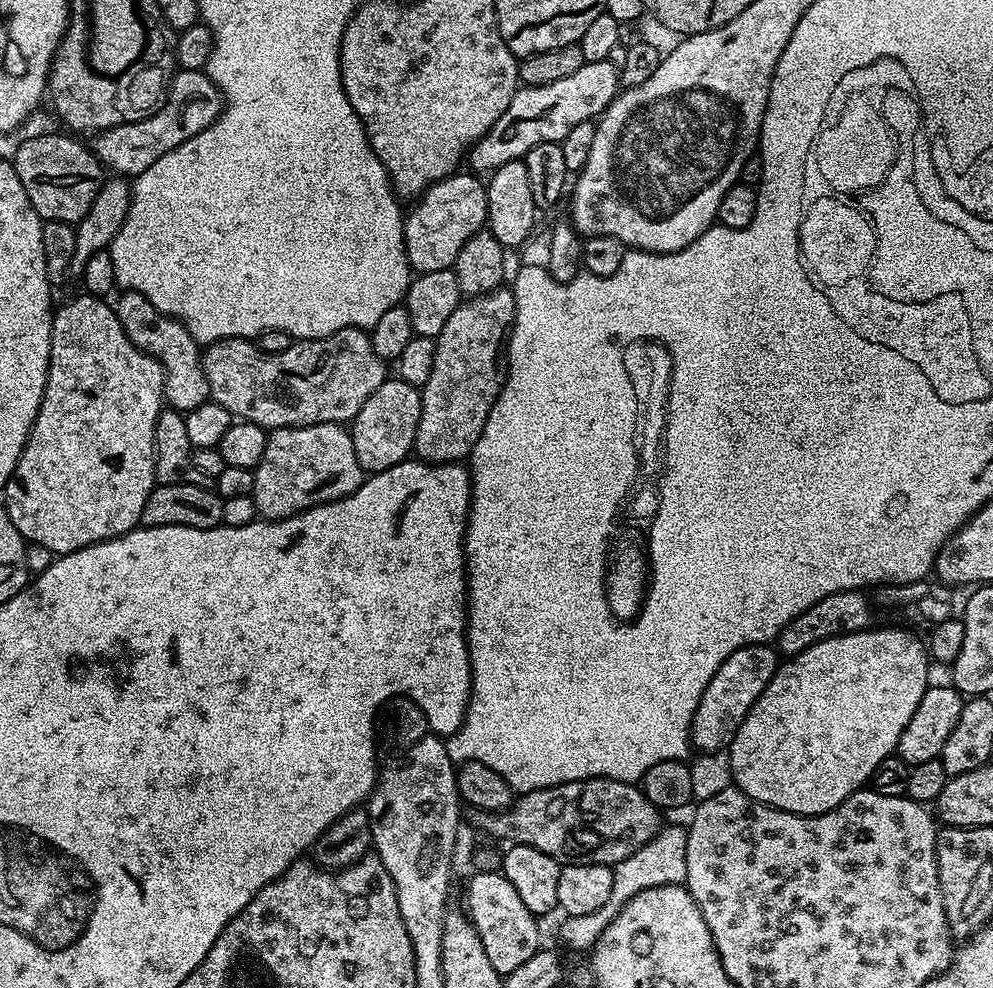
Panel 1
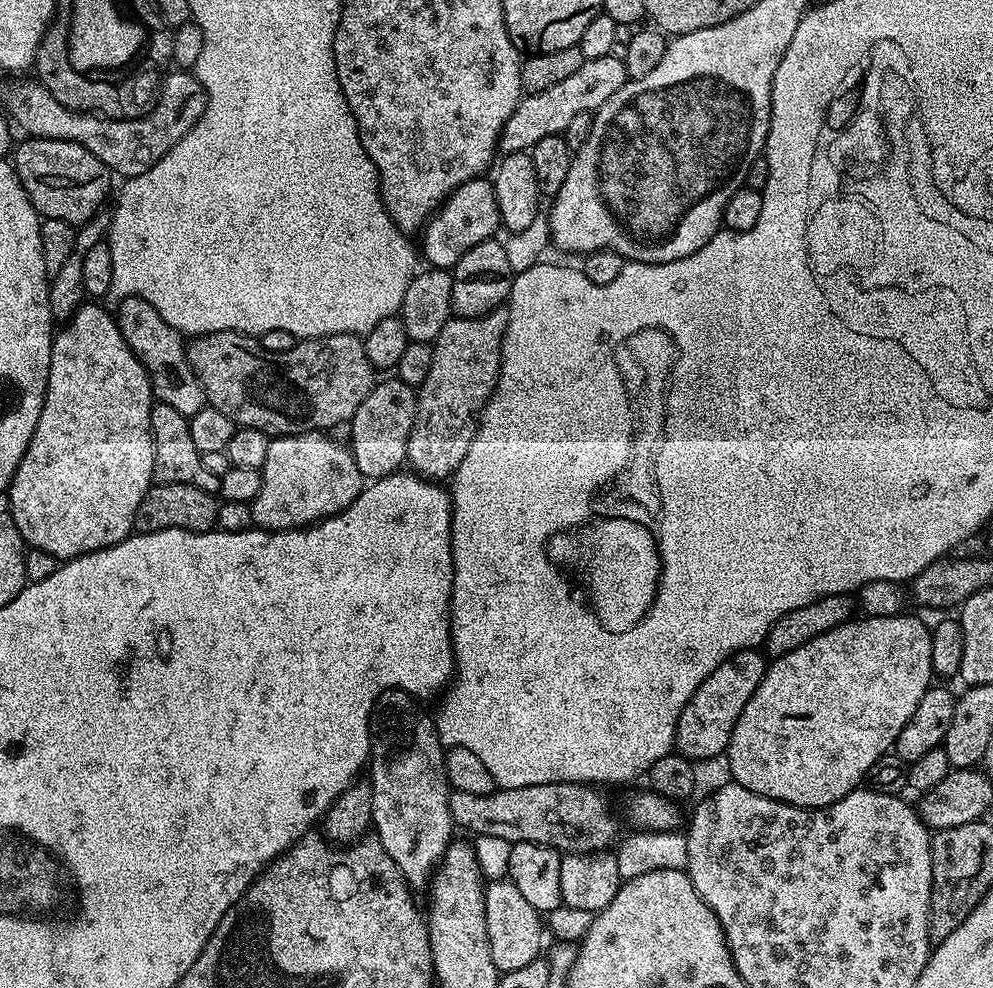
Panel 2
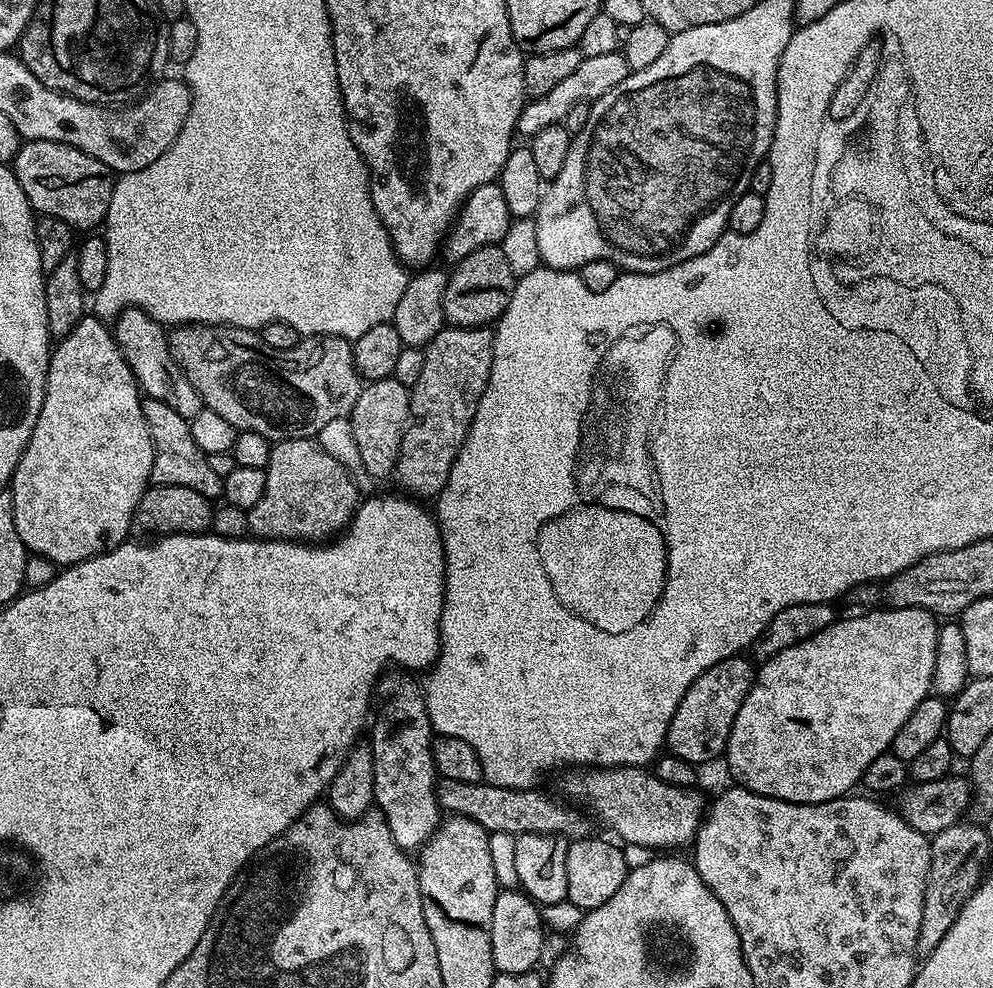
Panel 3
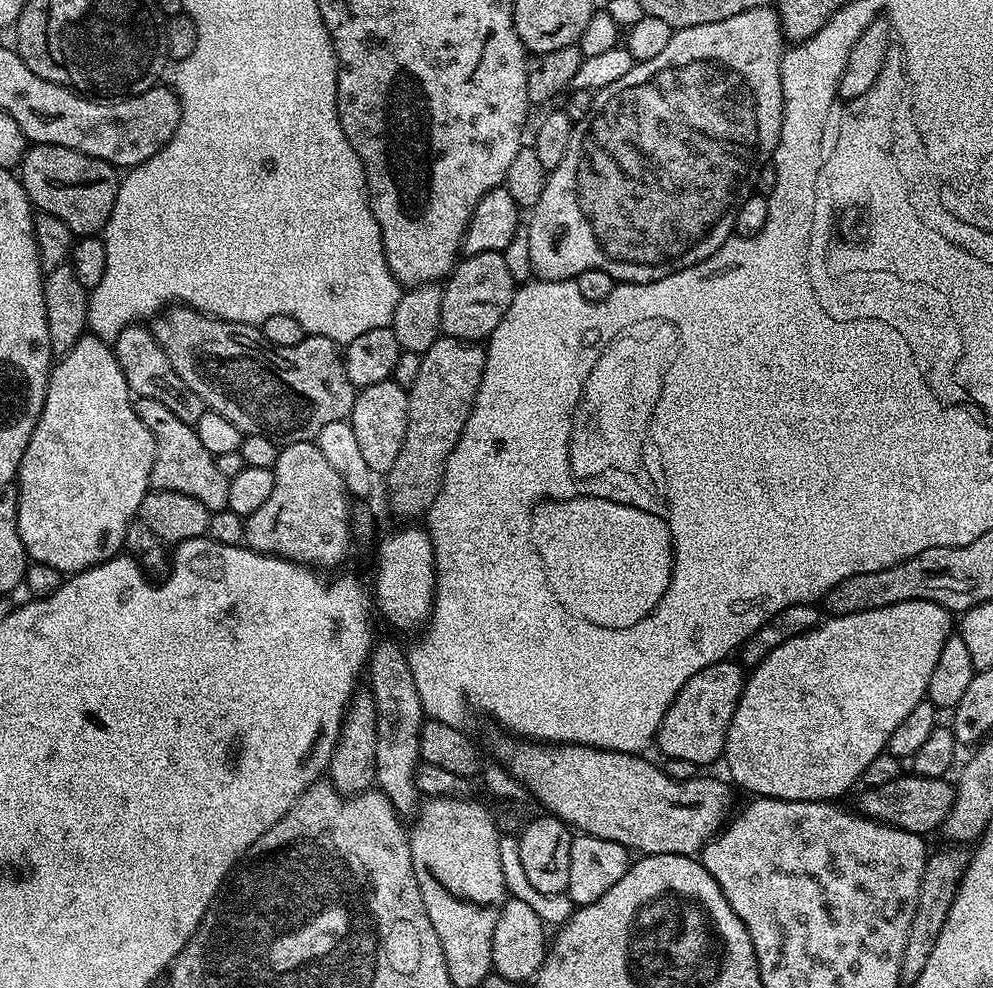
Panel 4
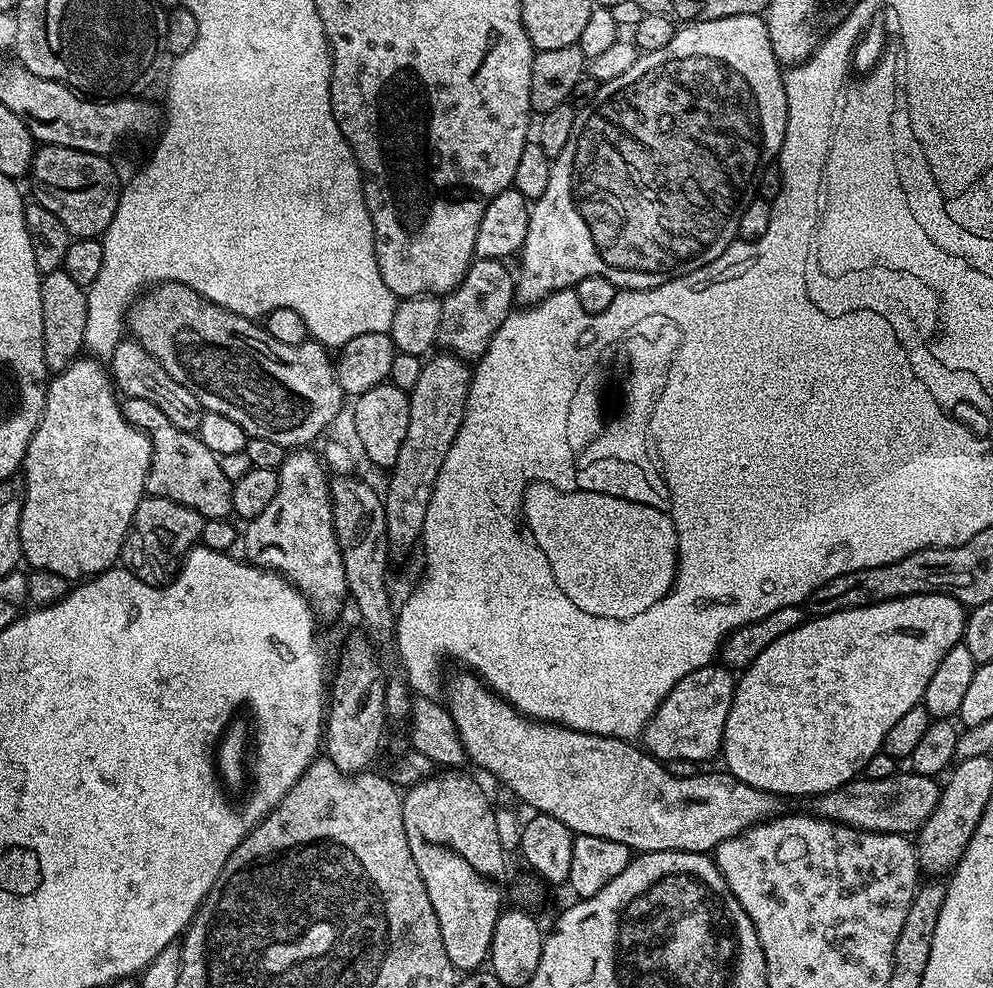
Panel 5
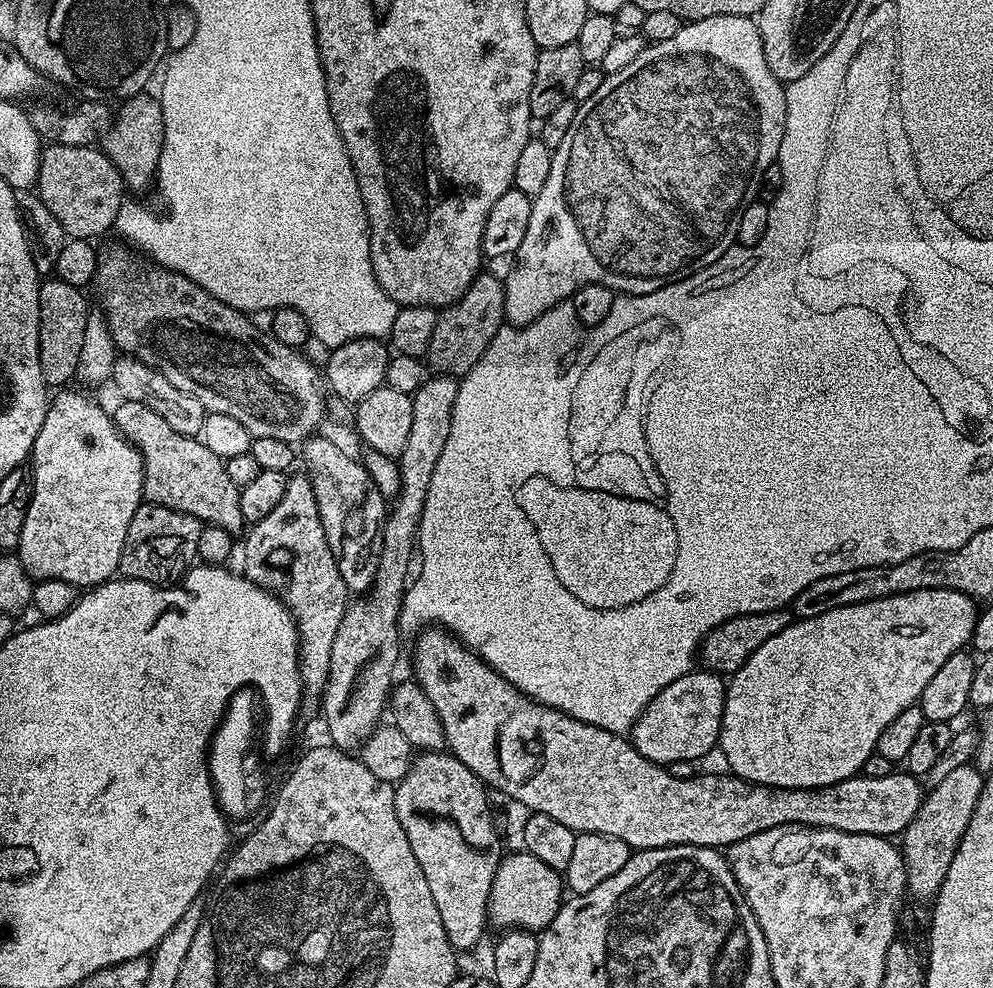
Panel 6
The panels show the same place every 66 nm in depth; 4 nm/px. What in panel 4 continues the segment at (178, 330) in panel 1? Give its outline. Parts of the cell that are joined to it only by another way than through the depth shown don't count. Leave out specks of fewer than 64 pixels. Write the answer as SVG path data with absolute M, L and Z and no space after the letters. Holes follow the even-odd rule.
M140 322L128 324L114 341L118 366L122 366L129 392L133 397L154 398L162 402L162 406L168 407L173 414L178 414L182 422L195 426L206 410L202 398L198 398L198 394L194 394L194 390L190 390L190 386L186 386L182 378L178 378L178 374L170 366L170 358L166 358L162 346L158 346L151 327L144 325L143 328L142 325Z

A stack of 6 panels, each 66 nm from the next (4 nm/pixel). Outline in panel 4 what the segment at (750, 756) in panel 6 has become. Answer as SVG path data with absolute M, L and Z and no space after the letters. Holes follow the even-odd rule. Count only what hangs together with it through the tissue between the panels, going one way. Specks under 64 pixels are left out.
M911 600L910 602L894 602L894 606L882 606L878 610L866 610L858 614L846 614L825 619L816 627L806 630L806 634L798 634L778 650L770 650L766 658L755 665L747 673L744 689L740 695L738 706L734 710L734 718L728 727L724 743L723 759L728 760L728 772L753 797L769 800L827 800L835 801L836 796L851 790L863 777L866 766L870 766L873 758L888 747L890 734L902 723L902 718L918 706L928 695L930 674L934 674L934 666L938 663L938 654L942 654L942 646L946 646L949 636L954 632L954 616L947 608L929 600Z

